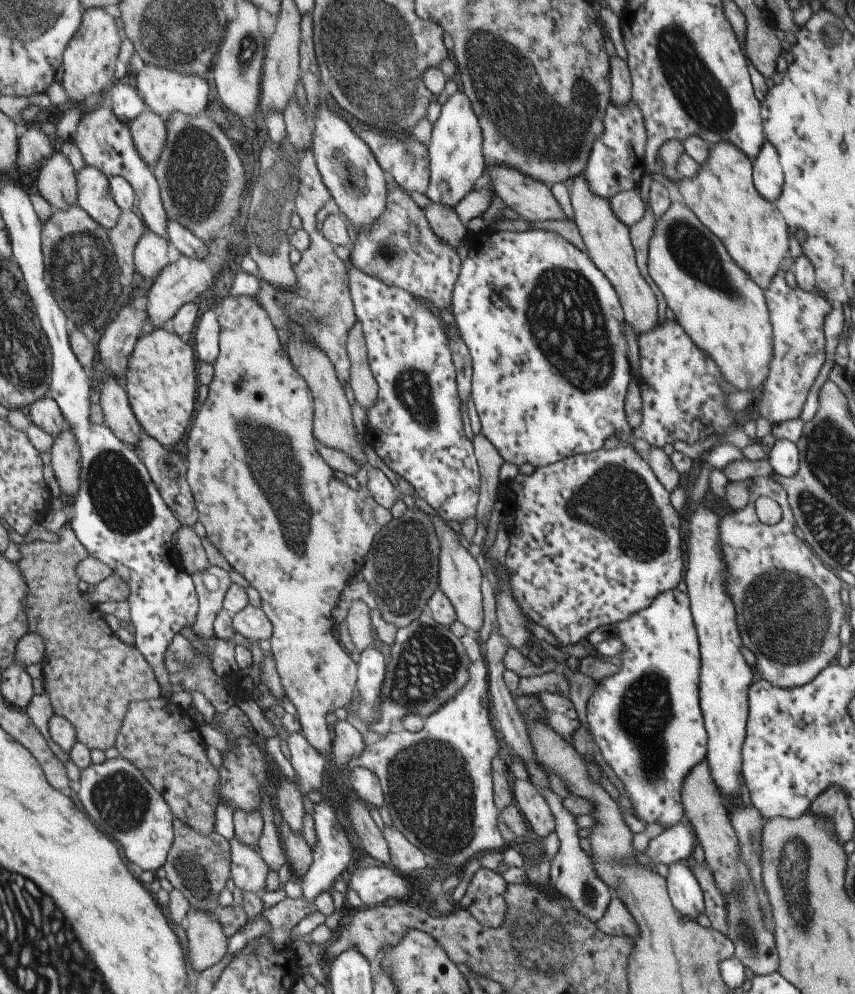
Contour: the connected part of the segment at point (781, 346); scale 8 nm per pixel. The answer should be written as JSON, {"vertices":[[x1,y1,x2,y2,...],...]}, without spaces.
{"vertices":[[787,253,784,264,778,270,777,275,773,276,769,288,765,288,765,306,769,308,769,322,771,322,771,330,773,336,772,353,773,359,768,366,766,379,762,382,761,396,756,402,759,416,765,418,767,422,781,423,789,419,799,417,801,408,805,403,805,398,809,392,819,368,825,359,823,340,823,318,832,310,832,306,824,297,814,292,805,292,803,289,796,287,790,288,787,286,784,275,787,271,792,272,794,259]]}

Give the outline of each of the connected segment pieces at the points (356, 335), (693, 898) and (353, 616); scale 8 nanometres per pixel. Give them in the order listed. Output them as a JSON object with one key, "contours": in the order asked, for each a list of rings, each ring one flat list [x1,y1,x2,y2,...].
{"contours":[[[355,321,349,329,346,340,347,360,349,360,349,386,354,401,367,410,373,406,377,396,377,385,369,370,366,346,363,340,361,324]],[[675,861,668,864,665,880,673,910,691,920,696,920,700,913,703,914,702,892,686,862]],[[353,600,351,602,343,623,347,626,354,649,360,653,371,646,373,636,371,636,369,608,363,601]]]}

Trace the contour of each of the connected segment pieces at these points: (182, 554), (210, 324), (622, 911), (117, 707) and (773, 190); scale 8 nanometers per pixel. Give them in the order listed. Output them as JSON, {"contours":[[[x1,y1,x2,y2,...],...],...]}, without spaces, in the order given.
{"contours":[[[180,525,175,550,179,566,190,576,199,574,199,572,209,568,209,562,207,562,201,541,199,541,199,537,197,537,192,527]],[[215,309,205,311,193,334,195,356,207,364,212,364,218,354,218,322]],[[610,898,605,914,595,923,599,932,611,936,625,936,635,940,637,936,637,924,633,916,629,914,626,906,617,898]],[[66,522,56,533,58,539,54,542,34,540,34,536,31,536,26,543,17,545,20,558,16,565,27,588,23,608,25,616,29,607,33,608,31,626,41,628,41,632,45,632,45,640,49,640,49,644,45,644,45,656,49,656,49,660,45,659,42,662,41,679,43,690,48,694,52,713,72,724,76,740,84,744,89,751,91,749,105,751,114,746,128,704,159,697,159,687,153,671,145,662,145,658,137,652,137,648,126,646,109,631,97,609,97,604,93,604,85,593,77,589,80,581,75,569,88,554,76,539,71,526]],[[765,140,757,152,757,156,750,162,752,166,752,182,759,194,774,202,779,196,784,182,778,152,773,144]]]}

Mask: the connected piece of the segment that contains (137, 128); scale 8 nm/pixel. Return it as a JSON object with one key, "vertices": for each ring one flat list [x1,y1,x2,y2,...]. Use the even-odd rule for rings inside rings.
{"vertices":[[146,107,137,118,128,123,133,148,141,160,152,168,159,158,165,144,166,126,164,120]]}

